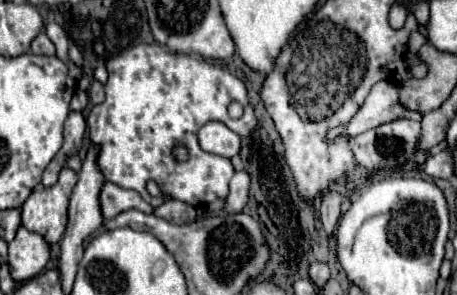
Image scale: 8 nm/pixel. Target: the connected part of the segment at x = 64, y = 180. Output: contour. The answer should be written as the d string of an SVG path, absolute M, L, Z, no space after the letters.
M64 168L54 186L34 190L22 206L22 226L40 234L48 244L60 242L66 232L68 202L76 182L78 174Z

